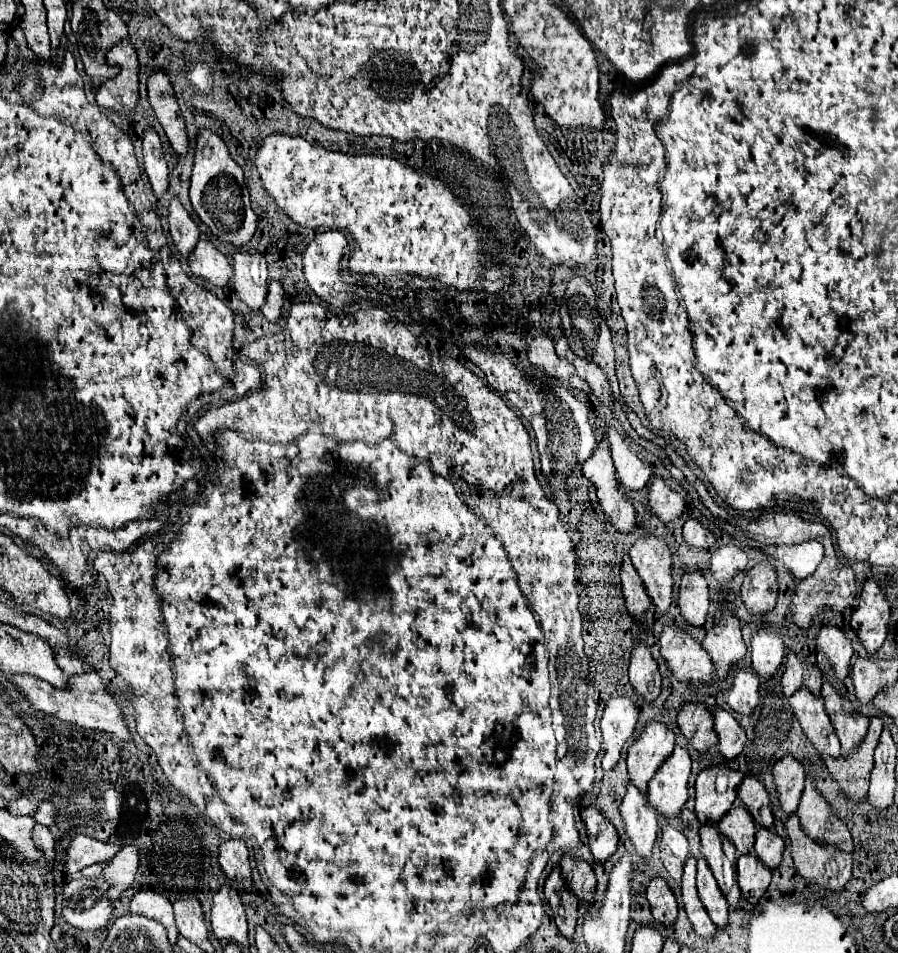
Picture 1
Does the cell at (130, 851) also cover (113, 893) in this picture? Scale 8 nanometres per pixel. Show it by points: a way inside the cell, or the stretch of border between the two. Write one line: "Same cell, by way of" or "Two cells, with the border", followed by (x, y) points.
Same cell, by way of (114, 892)

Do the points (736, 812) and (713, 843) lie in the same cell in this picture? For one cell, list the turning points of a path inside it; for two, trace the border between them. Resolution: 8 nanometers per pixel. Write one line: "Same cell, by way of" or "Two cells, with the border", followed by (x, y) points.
Two cells, with the border (716, 824), (716, 827), (718, 827), (719, 834), (722, 834), (724, 837), (726, 837), (727, 840), (731, 841), (731, 844), (734, 845), (739, 856)

